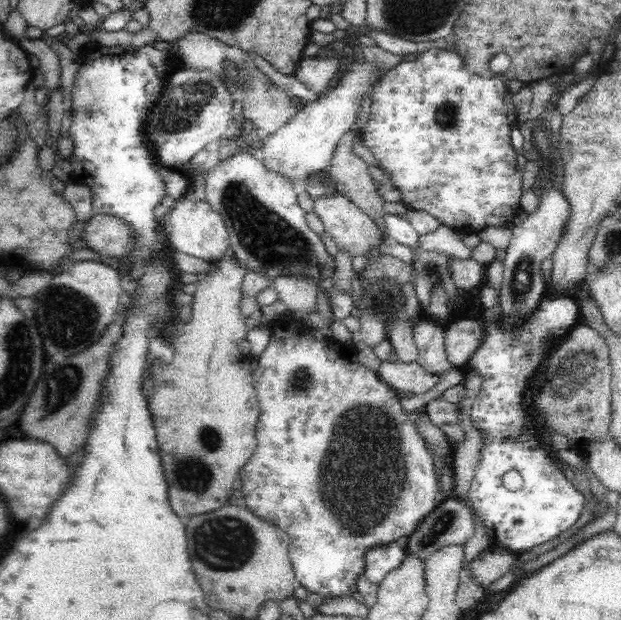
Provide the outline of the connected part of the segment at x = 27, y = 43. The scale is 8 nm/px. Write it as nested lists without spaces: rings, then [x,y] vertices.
[[[24,38],[18,42],[22,49],[29,54],[35,54],[39,59],[39,68],[43,74],[43,87],[49,91],[60,84],[60,65],[56,52],[42,39]]]

